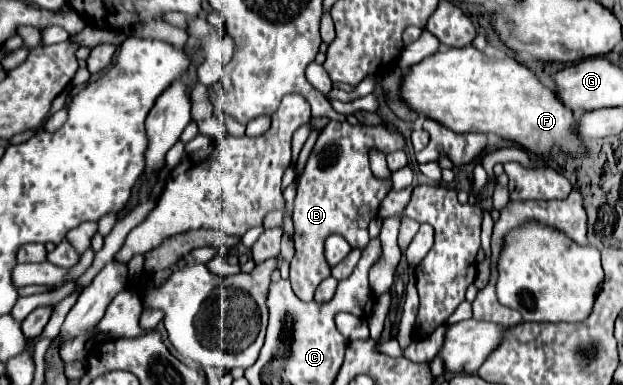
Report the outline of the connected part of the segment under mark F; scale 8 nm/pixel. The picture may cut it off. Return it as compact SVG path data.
M473 46L443 48L413 64L401 78L401 100L417 114L431 118L453 132L483 132L513 140L537 154L549 152L555 142L573 156L585 152L575 132L575 116L565 108L553 90L545 88L537 76L513 58L497 60Z

